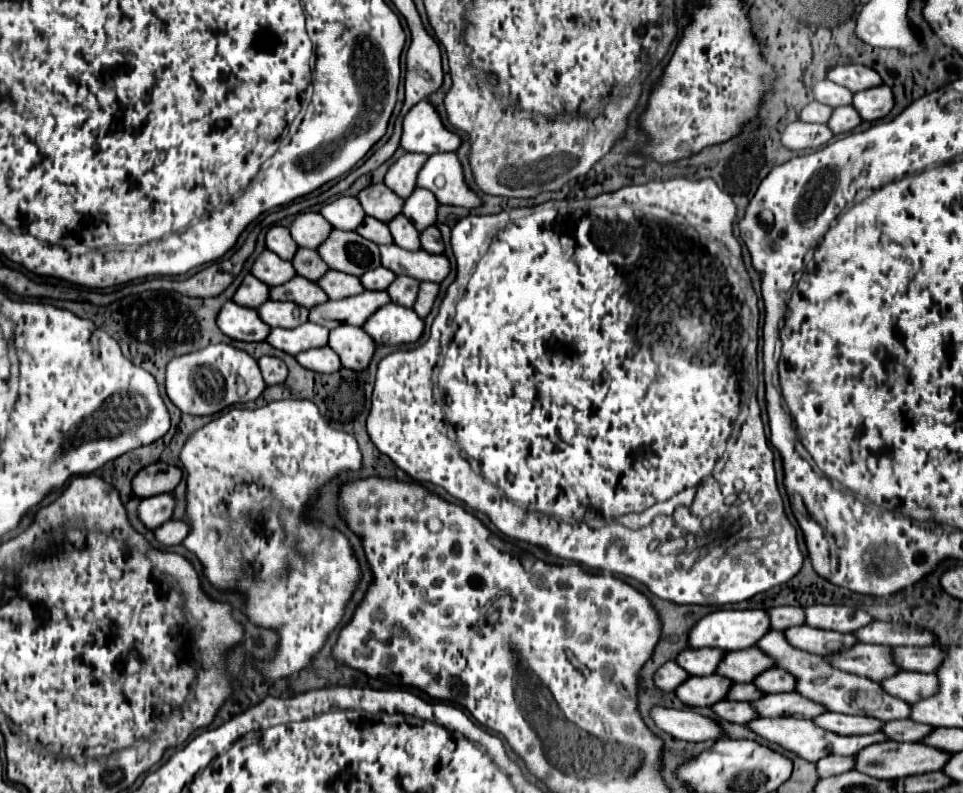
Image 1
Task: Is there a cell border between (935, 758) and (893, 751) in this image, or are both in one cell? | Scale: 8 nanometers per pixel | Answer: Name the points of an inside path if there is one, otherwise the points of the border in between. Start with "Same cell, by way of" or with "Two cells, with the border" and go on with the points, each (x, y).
Same cell, by way of (912, 758)

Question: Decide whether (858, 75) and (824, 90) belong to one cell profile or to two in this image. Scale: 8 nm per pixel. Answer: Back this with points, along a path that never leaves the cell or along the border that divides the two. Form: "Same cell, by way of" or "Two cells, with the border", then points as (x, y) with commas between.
Two cells, with the border (827, 79), (831, 80), (832, 82), (835, 82), (836, 84), (839, 84), (840, 86), (844, 86), (844, 88), (847, 88), (850, 92), (853, 93)

